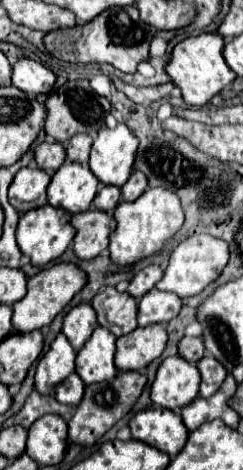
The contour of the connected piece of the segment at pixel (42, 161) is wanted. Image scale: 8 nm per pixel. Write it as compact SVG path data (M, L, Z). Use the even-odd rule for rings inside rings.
M43 142L35 148L35 162L41 170L45 170L49 176L55 174L55 170L65 162L65 148L59 142Z

